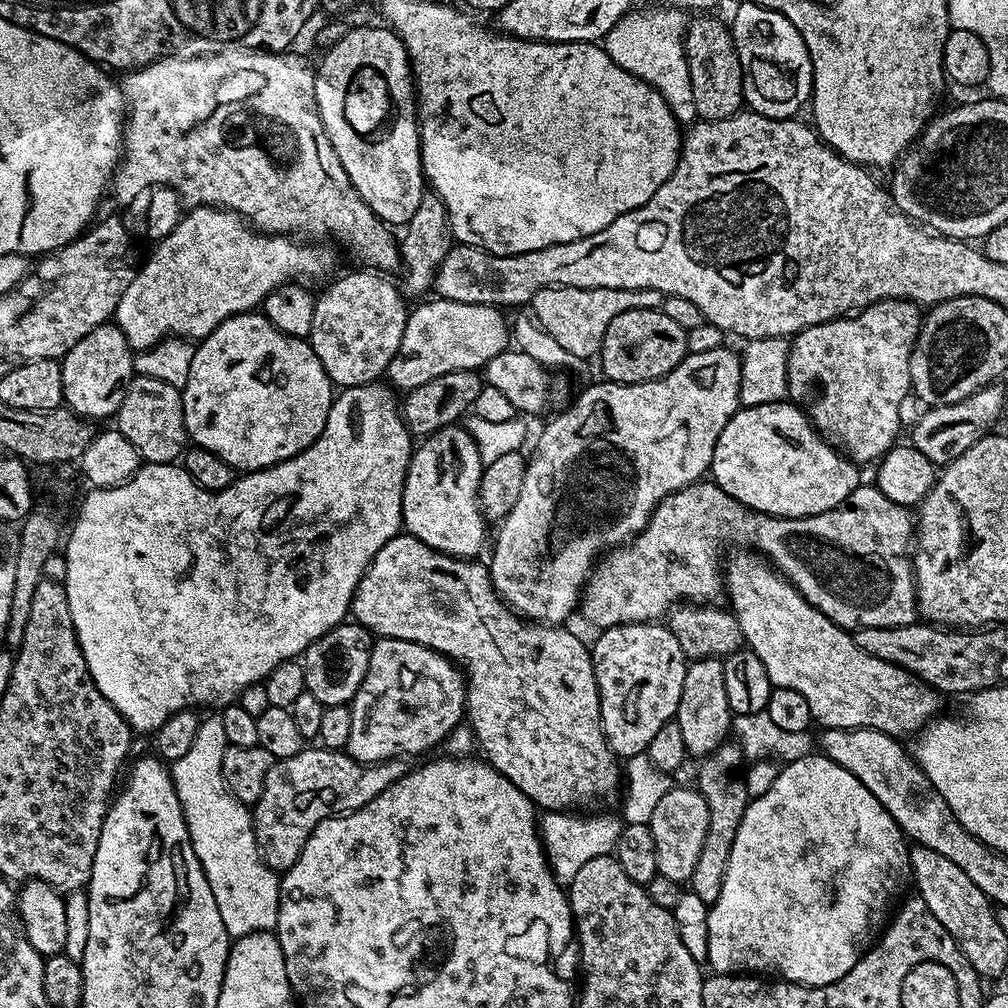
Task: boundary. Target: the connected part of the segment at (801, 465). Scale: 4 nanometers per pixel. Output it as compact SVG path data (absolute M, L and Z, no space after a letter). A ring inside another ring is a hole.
M779 402L741 407L728 419L714 446L710 476L739 504L765 514L773 511L768 491L776 484L775 515L800 518L806 512L800 505L800 484L804 488L811 484L820 488L824 480L832 480L832 492L837 501L843 502L850 491L850 484L844 481L848 467L849 461L837 449L826 446L802 408L791 402Z

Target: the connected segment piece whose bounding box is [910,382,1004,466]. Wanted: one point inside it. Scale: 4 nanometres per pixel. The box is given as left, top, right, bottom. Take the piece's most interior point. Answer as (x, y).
(947, 430)

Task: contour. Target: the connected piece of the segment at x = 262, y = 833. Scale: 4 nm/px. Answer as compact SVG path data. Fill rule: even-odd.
M305 746L298 754L285 760L276 760L272 769L266 774L264 789L260 801L254 805L254 827L256 829L256 845L260 847L260 858L277 874L288 871L290 866L302 854L312 831L329 816L338 816L349 812L357 812L366 806L382 790L386 790L396 780L403 778L406 765L403 759L381 760L378 764L360 764L352 759L347 751L326 748L323 746Z

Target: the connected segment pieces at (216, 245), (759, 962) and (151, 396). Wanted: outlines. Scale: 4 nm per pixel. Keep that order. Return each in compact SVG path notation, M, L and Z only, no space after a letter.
M196 206L185 211L176 228L155 245L152 257L136 268L136 276L121 295L114 313L114 323L134 350L153 348L169 334L176 338L203 338L223 320L239 312L251 312L279 284L299 281L300 276L324 276L332 268L332 252L299 244L288 234L265 234L257 230L240 213L227 208Z
M811 754L792 763L785 763L779 769L770 790L756 799L749 799L736 837L732 839L720 893L708 909L707 967L712 967L711 971L716 974L763 974L789 984L804 984L807 988L837 984L873 943L872 931L876 927L879 929L889 915L888 903L892 900L892 887L896 884L896 863L900 860L900 840L902 833L892 815L880 805L874 794L870 794L870 790L866 790L866 786L862 786L862 782L858 782L858 778L854 778L854 774L850 774L850 770L838 766L823 754Z
M137 375L128 381L120 408L114 417L114 428L138 450L141 461L170 464L181 459L188 432L184 428L184 398L181 389L160 382L158 378Z

